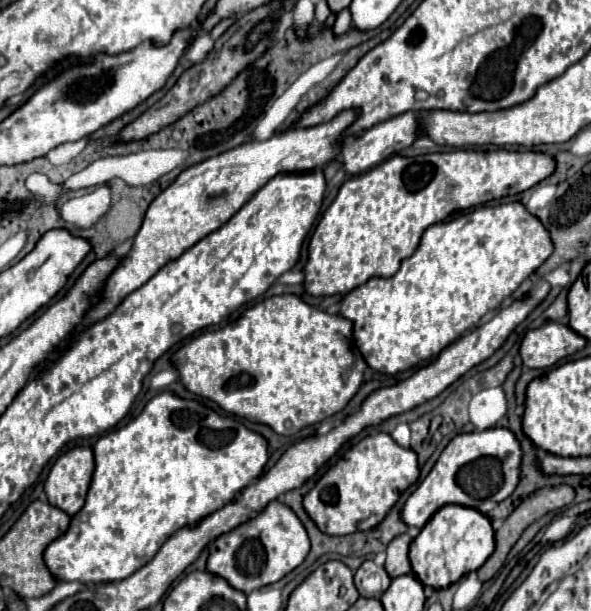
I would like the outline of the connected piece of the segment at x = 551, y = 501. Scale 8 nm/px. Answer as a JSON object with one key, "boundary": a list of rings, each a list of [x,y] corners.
{"boundary":[[[557,485],[557,487],[543,487],[535,493],[531,493],[505,521],[503,527],[495,531],[495,551],[491,557],[483,563],[483,567],[477,571],[479,581],[489,581],[499,567],[503,565],[509,549],[515,545],[515,541],[521,537],[521,533],[539,517],[553,509],[561,509],[569,505],[575,499],[575,491],[569,485]]]}

